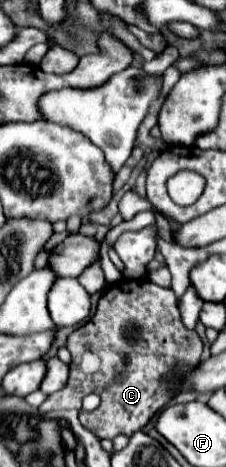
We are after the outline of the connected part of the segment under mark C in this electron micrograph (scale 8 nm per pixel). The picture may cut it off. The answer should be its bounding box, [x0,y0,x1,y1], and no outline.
[39,280,203,438]

